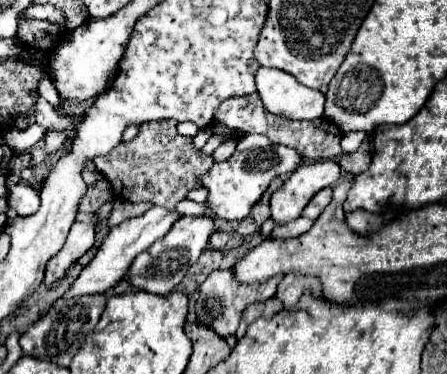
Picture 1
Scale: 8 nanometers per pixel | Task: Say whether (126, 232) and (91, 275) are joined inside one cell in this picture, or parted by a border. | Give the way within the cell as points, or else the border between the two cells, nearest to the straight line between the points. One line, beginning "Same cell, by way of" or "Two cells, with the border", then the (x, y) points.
Same cell, by way of (109, 254)

